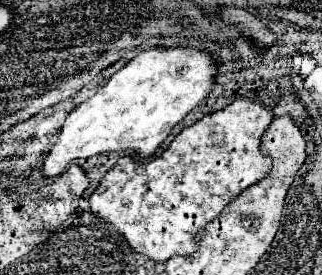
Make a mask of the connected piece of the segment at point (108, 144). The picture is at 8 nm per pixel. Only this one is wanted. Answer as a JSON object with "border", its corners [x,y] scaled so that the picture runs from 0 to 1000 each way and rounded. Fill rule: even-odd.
{"border":[[[478,167],[441,182],[304,320],[286,356],[211,415],[180,516],[137,582],[137,640],[180,640],[224,582],[317,553],[416,545],[441,575],[478,567],[534,465],[658,335],[677,247],[683,225],[646,182],[590,167]]]}

